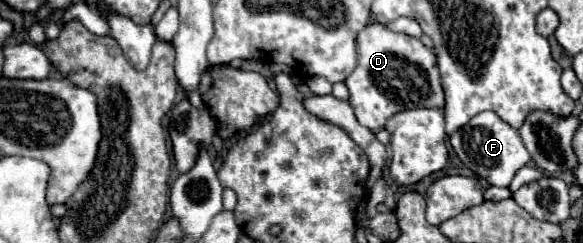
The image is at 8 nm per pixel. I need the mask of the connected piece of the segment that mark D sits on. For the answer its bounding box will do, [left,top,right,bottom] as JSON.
[344,23,444,133]

